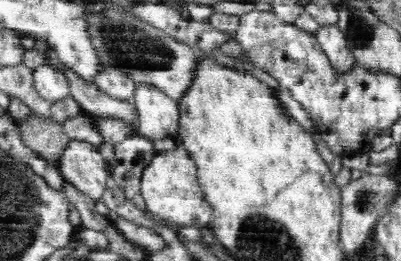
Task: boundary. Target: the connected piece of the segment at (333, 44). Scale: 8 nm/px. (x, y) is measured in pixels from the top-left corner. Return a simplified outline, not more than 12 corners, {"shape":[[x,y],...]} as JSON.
{"shape":[[320,26],[315,35],[336,72],[355,71],[357,60],[338,27]]}

